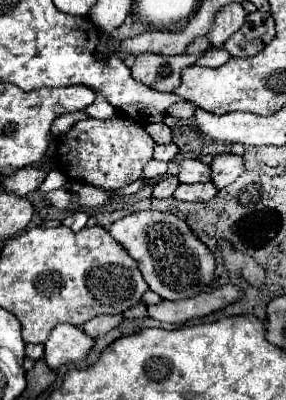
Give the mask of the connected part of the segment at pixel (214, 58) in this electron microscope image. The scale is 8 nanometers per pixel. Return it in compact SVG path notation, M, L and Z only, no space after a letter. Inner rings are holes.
M214 48L202 54L202 58L196 60L198 66L222 66L230 60L230 54L224 48Z

